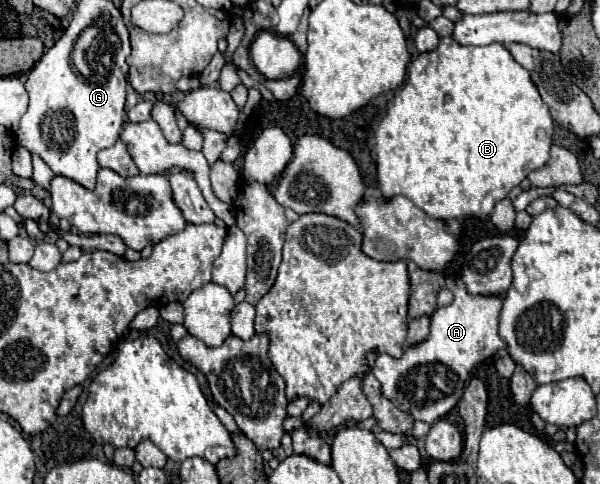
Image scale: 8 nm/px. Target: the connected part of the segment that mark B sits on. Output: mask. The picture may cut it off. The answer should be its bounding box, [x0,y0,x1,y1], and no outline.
[374,36,553,218]

